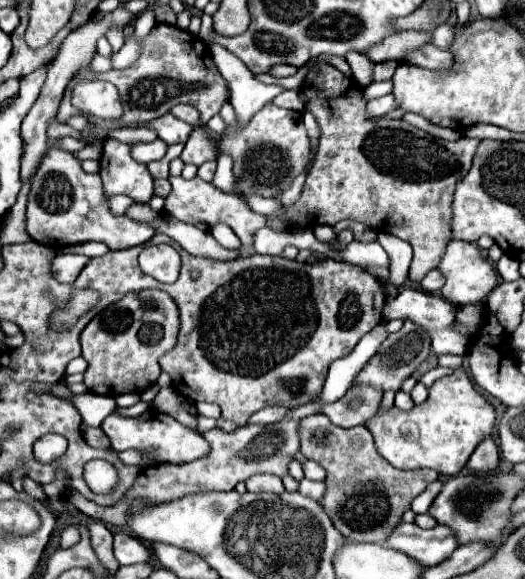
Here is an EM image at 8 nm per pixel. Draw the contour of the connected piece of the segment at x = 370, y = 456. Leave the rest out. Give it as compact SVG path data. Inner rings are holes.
M314 414L300 424L302 454L318 462L326 472L328 492L322 500L324 510L336 524L336 528L350 542L376 542L384 544L390 530L402 522L404 512L410 508L412 500L424 492L424 488L438 480L438 472L432 470L398 470L384 460L376 446L370 430L366 426L340 428L334 426L326 414Z

